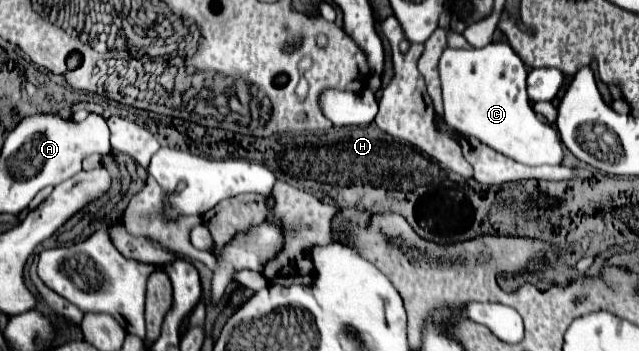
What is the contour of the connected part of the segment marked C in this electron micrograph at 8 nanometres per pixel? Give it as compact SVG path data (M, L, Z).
M491 42L485 48L469 50L447 48L439 60L439 78L447 102L445 124L451 130L469 134L521 164L559 166L563 162L561 138L533 112L527 98L525 66L509 44Z

